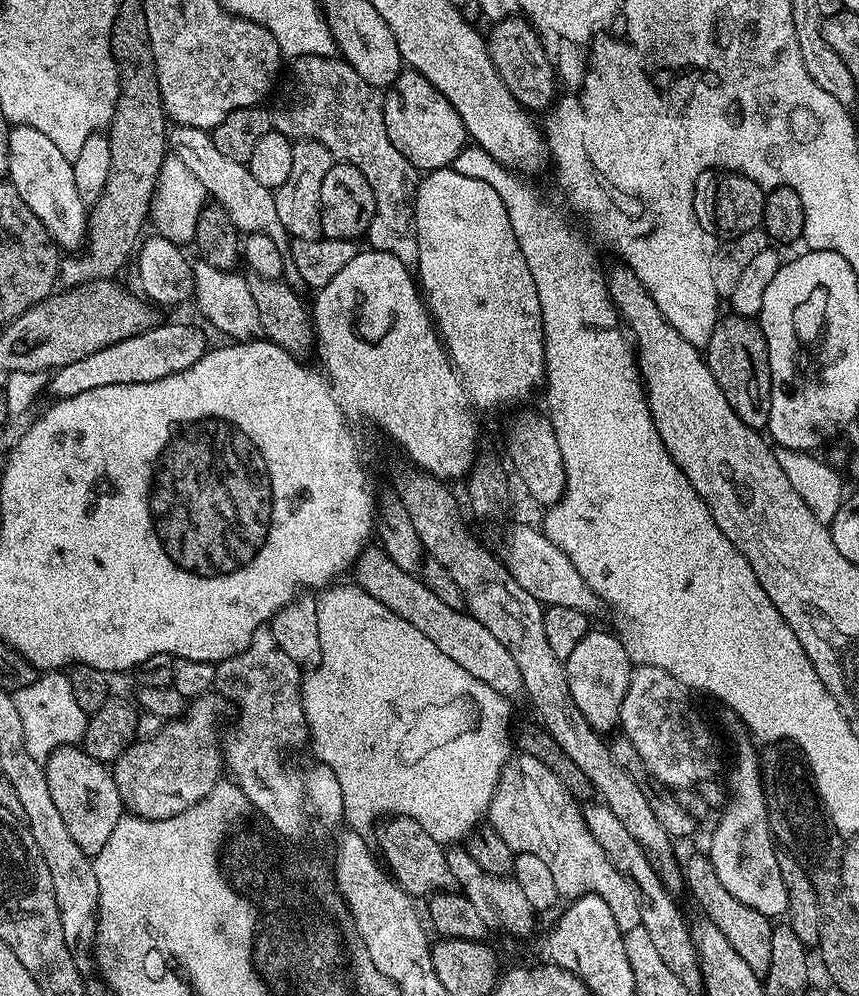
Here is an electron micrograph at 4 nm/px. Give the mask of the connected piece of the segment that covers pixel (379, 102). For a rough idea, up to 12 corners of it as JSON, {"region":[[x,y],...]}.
{"region":[[335,55],[297,56],[273,129],[362,170],[373,251],[420,260],[418,170],[385,97]]}

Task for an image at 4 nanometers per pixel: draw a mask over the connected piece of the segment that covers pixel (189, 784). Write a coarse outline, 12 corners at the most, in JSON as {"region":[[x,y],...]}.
{"region":[[211,695],[111,765],[141,820],[193,808],[225,767]]}

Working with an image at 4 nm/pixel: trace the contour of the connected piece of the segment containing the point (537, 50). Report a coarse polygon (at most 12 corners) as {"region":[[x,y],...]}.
{"region":[[497,20],[490,62],[529,113],[551,109],[558,77],[535,28]]}

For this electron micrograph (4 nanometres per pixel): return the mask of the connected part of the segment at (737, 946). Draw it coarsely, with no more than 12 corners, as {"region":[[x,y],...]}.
{"region":[[706,854],[685,858],[682,884],[742,962],[770,970],[773,921],[738,902]]}

